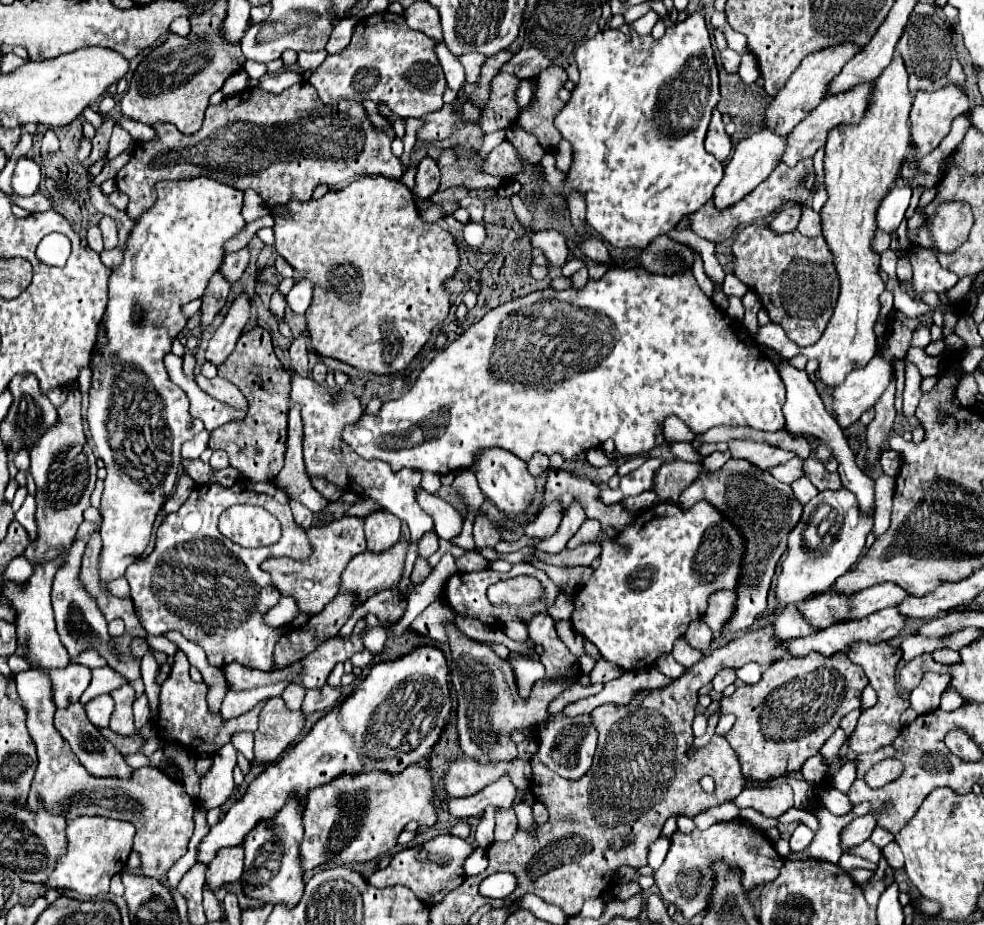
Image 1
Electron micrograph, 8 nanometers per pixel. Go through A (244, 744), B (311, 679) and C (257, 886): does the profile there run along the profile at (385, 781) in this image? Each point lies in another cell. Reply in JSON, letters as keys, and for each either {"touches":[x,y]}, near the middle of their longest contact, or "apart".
{"A":"apart","B":"apart","C":{"touches":[303,836]}}

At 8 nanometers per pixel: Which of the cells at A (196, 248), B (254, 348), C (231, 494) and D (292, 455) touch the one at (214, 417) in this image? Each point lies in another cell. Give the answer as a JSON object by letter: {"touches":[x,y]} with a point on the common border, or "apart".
{"A":{"touches":[182,391]},"B":{"touches":[229,421]},"C":"apart","D":"apart"}

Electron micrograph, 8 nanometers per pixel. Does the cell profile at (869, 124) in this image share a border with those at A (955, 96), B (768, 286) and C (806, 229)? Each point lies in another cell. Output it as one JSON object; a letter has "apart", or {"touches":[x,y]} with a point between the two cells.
{"A":{"touches":[909,118]},"B":{"touches":[817,339]},"C":{"touches":[821,222]}}

